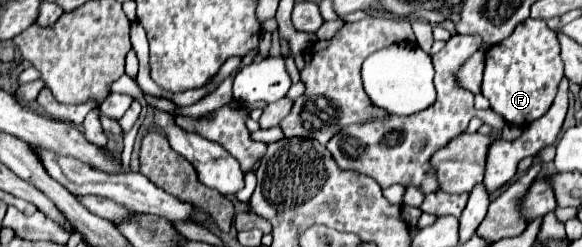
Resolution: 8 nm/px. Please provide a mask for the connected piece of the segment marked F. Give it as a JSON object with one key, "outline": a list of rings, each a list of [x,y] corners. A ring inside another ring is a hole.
{"outline":[[[526,18],[506,40],[486,50],[482,94],[490,100],[490,108],[506,122],[526,126],[548,112],[556,98],[562,76],[564,62],[560,58],[556,32],[548,28],[544,18]]]}

